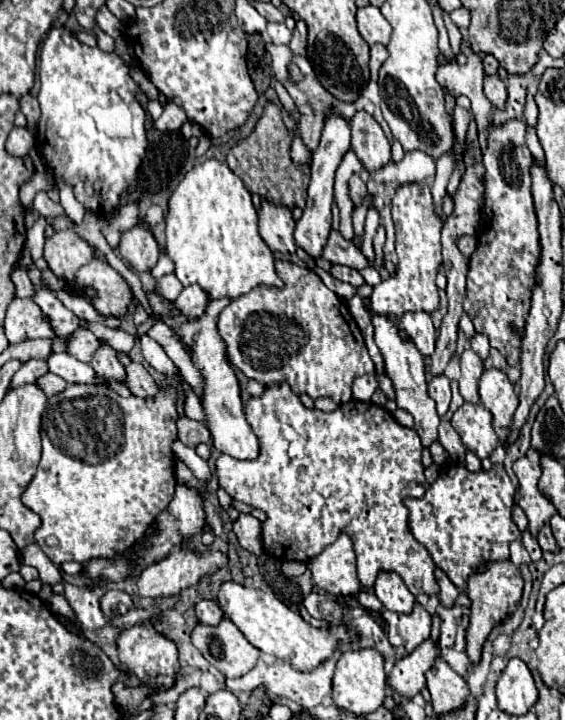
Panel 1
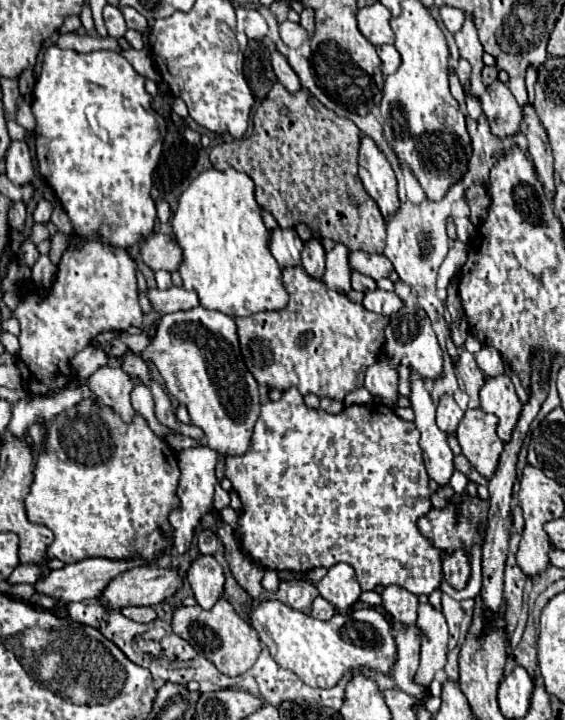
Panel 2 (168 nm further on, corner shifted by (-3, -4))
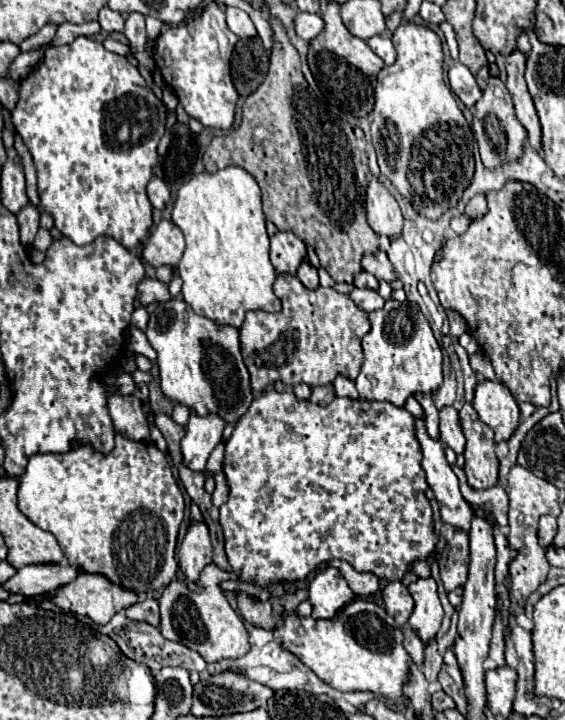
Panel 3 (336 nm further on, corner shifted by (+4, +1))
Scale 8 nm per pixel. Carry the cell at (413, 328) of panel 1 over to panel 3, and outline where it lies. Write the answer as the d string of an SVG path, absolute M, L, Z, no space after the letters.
M387 300L385 306L369 314L371 332L363 338L363 366L355 380L359 398L383 400L403 406L415 392L435 392L443 382L441 346L417 304Z

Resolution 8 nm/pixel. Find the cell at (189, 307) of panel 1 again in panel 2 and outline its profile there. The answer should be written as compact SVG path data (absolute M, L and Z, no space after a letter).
M170 287L170 289L150 289L148 299L152 303L152 309L166 315L166 313L176 313L176 311L188 311L198 303L196 293L186 291L184 287Z

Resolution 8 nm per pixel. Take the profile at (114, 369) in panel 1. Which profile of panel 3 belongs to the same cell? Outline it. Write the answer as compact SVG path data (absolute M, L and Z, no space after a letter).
M109 394L109 412L115 430L125 438L149 440L149 428L141 410L141 402L135 396Z

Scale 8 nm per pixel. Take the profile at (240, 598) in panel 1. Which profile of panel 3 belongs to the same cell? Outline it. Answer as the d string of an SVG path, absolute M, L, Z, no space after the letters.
M353 600L345 606L345 618L329 620L317 620L313 616L301 618L293 610L283 612L283 622L273 630L273 638L331 688L341 692L369 690L377 696L391 698L397 704L405 704L401 686L407 678L411 658L403 648L401 628L375 602Z

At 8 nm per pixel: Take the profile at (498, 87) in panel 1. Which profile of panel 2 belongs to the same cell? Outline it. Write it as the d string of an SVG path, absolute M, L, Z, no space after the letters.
M496 79L490 87L486 87L486 93L480 97L480 101L494 137L506 139L520 131L522 107L502 81Z

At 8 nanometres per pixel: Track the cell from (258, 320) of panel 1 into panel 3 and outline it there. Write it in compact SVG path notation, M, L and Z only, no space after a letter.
M279 274L273 286L277 298L281 300L279 312L247 312L243 326L239 328L239 340L241 340L241 354L245 360L245 366L251 374L251 388L253 392L263 392L269 384L275 380L281 380L285 386L295 384L309 384L311 388L333 384L333 380L341 374L349 380L355 380L363 362L363 350L361 340L365 334L369 334L369 314L357 304L353 304L349 294L339 294L335 288L315 288L309 290L301 284L297 274Z

